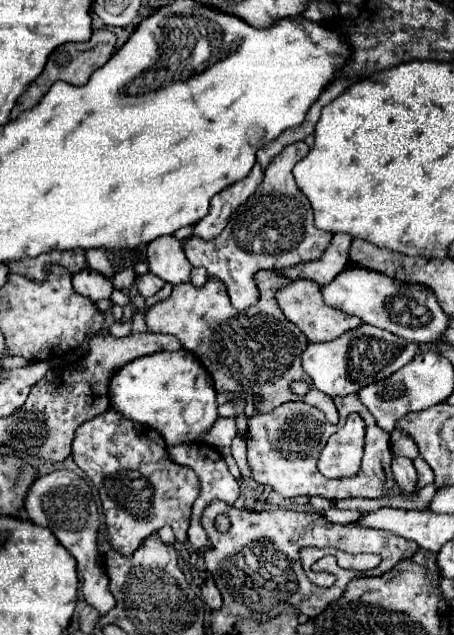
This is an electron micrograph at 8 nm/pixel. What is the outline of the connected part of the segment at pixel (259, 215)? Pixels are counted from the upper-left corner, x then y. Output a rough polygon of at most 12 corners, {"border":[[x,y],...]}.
{"border":[[286,146],[214,240],[184,252],[226,284],[236,310],[260,300],[256,272],[318,260],[314,226]]}

